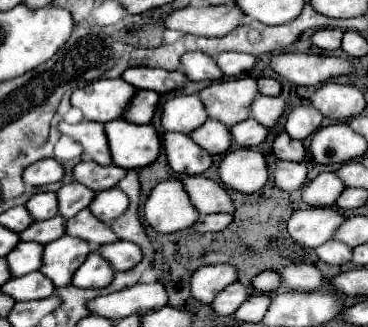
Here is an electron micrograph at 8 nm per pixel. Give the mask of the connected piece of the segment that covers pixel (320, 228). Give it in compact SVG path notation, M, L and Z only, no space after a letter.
M307 207L291 215L287 229L297 243L317 249L321 243L327 243L335 237L335 231L343 221L345 217L333 207Z

